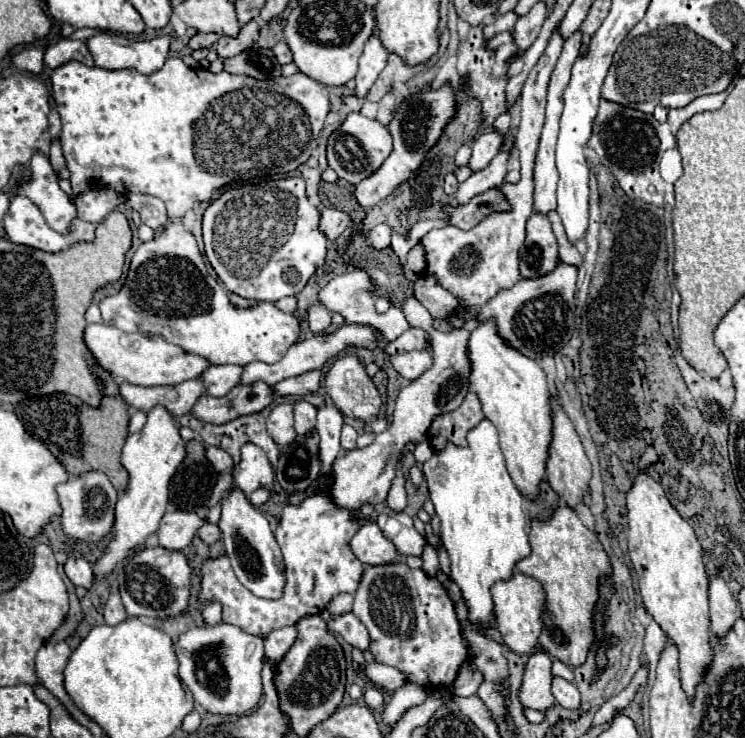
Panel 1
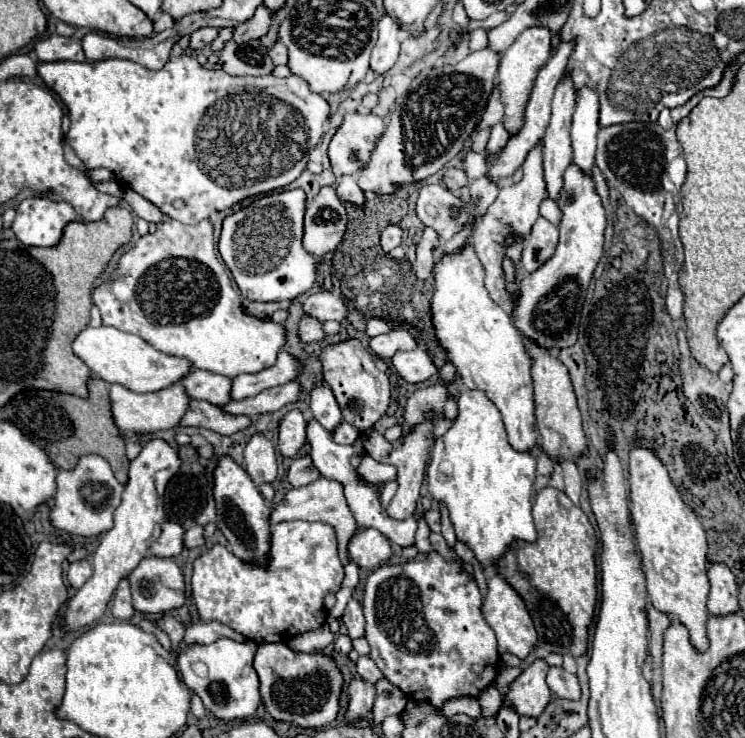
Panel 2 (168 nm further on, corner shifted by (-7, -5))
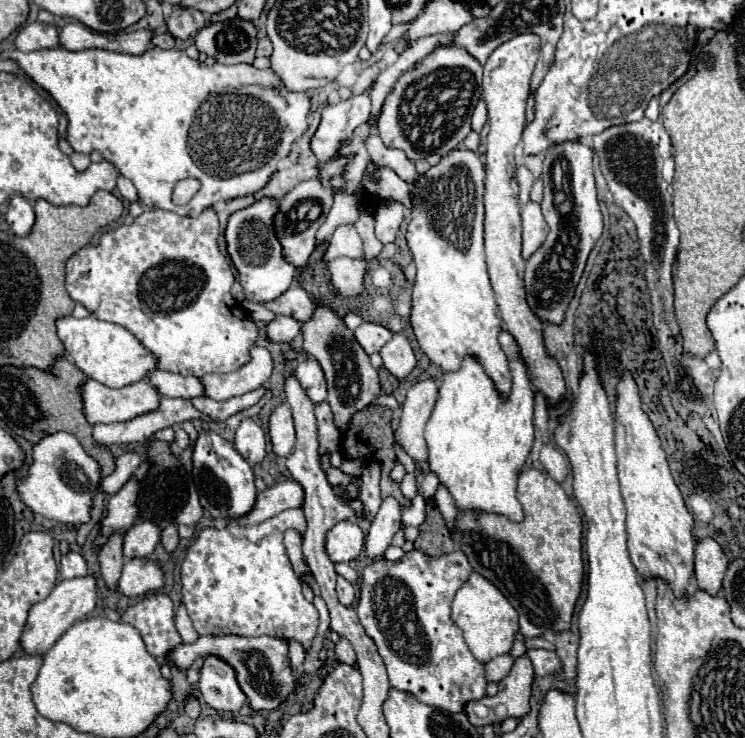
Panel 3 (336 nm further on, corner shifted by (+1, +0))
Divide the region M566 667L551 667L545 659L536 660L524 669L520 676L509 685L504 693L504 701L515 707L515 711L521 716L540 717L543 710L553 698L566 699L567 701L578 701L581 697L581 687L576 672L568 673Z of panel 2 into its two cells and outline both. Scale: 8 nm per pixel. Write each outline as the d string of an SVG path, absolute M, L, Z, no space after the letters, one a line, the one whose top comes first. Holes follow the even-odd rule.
M536 658L506 689L505 703L514 706L520 716L540 717L550 701L553 701L546 684L550 667L545 659Z
M550 667L546 676L546 684L553 698L578 701L581 697L581 687L576 672L568 673L566 667Z

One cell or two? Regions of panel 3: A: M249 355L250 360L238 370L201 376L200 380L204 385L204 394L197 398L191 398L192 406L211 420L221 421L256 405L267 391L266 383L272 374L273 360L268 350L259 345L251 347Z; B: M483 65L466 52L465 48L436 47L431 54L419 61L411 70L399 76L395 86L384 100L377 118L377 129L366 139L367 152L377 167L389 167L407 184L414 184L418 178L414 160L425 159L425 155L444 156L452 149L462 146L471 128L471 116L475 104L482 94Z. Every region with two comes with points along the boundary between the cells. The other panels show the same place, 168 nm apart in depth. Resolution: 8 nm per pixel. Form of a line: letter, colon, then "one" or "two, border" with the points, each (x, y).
A: two, border (265, 386), (256, 387), (221, 401), (202, 395)
B: two, border (376, 130), (385, 145), (398, 147), (413, 161)

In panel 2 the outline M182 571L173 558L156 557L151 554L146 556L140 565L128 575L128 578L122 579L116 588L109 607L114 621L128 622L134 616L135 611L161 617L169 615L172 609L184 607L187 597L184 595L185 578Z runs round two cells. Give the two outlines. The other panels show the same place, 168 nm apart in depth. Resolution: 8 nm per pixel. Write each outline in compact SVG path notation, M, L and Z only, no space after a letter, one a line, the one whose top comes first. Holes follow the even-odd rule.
M151 554L146 556L127 578L134 610L142 614L147 613L161 617L169 615L169 611L172 609L184 607L187 597L184 595L185 578L182 571L173 558L156 557Z
M122 579L118 584L109 609L114 621L128 622L134 616L135 610L132 605L131 591L127 579Z

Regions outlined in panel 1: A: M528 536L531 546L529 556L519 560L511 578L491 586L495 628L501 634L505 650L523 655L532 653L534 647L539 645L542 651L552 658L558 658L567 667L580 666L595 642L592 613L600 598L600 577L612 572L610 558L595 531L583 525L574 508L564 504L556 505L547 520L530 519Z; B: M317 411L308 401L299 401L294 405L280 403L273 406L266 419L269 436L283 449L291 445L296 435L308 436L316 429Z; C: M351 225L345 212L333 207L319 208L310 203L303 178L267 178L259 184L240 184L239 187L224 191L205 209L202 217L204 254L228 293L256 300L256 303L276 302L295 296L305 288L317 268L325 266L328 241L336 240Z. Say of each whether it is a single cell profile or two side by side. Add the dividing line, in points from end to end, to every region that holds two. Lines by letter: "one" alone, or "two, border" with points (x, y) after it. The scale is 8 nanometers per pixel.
A: two, border (516, 570), (533, 578), (543, 590), (542, 628), (538, 644)
B: two, border (293, 405), (293, 427), (296, 434)
C: two, border (320, 208), (317, 226), (327, 241)

